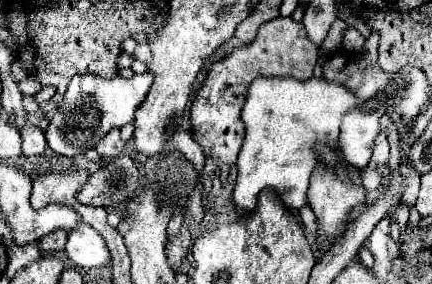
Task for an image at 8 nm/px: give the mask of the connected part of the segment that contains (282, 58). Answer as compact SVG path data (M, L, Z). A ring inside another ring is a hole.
M278 17L258 29L254 43L242 45L222 61L210 65L208 77L196 93L196 101L190 111L192 135L202 145L204 155L214 157L218 165L234 165L244 141L242 105L250 83L258 77L294 77L298 81L306 81L314 73L316 59L318 47L308 39L304 25L292 21L290 17Z

